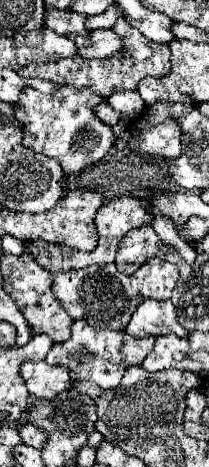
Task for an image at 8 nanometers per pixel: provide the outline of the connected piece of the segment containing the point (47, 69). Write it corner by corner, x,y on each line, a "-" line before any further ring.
119,18
113,26
113,32
123,38
123,50
115,52
115,56
103,58
103,60
85,60
85,58
73,58
73,60
57,60
57,62
41,62
39,66
31,66
29,70
23,68
23,78
41,78
55,82
59,86
73,86
73,88
91,88
99,96
109,96
113,88
125,88
125,90
137,90
137,84
145,76
165,76
171,70
169,64
169,46
157,44
147,40
139,30
129,28
129,24

